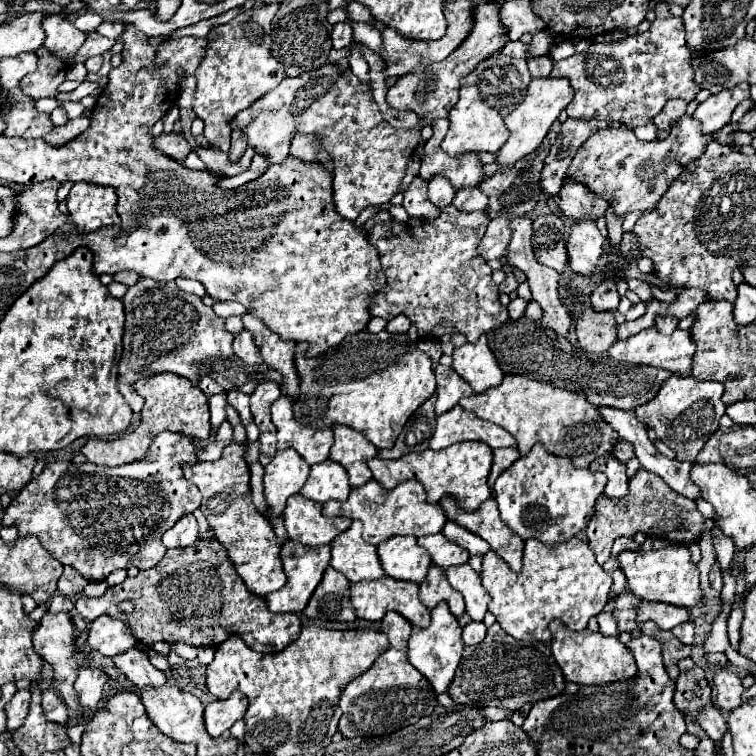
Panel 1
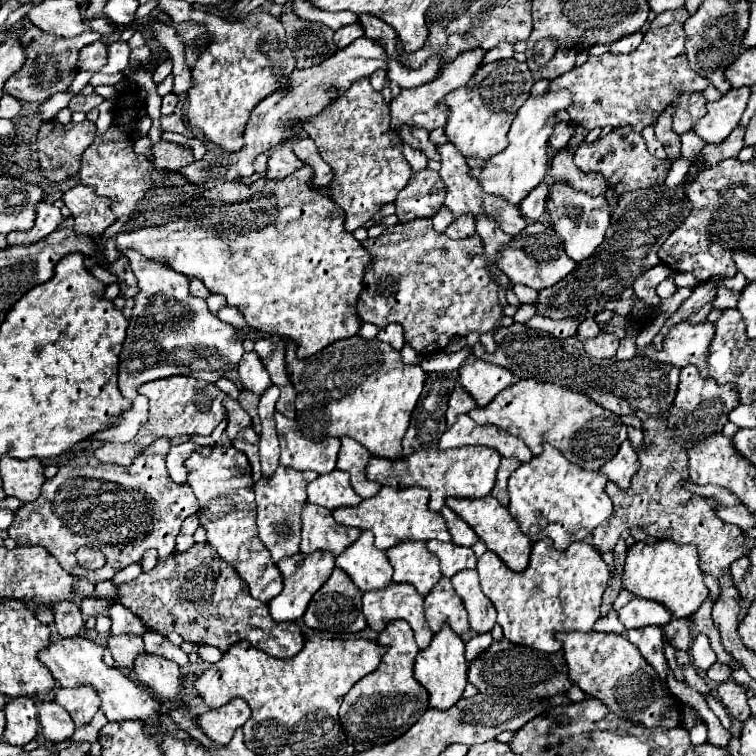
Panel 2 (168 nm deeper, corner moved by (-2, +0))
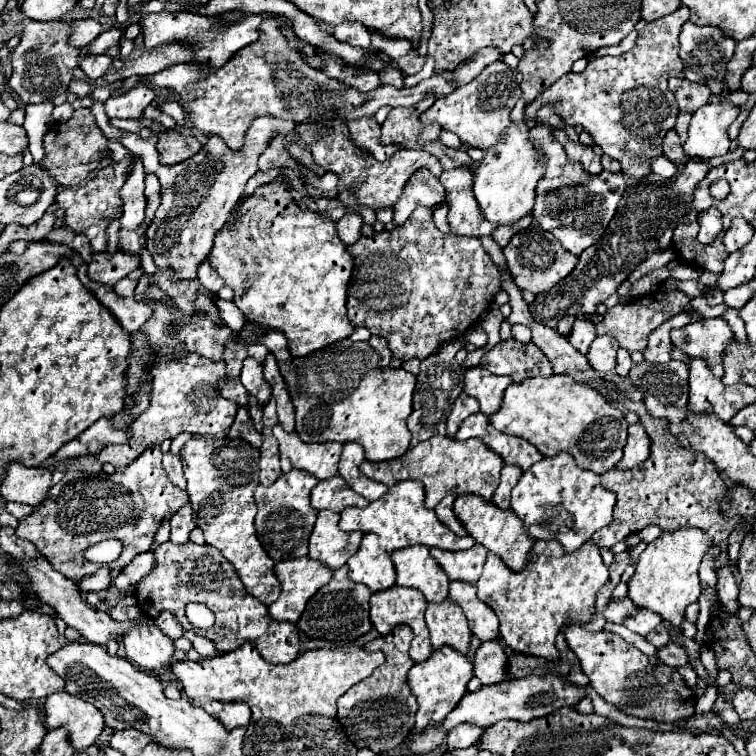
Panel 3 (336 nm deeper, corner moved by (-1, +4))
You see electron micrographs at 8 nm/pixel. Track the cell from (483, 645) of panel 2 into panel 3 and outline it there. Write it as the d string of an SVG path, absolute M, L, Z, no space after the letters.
M498 640L482 642L474 656L474 676L486 684L498 684L504 682L504 666L508 664L508 656L502 650Z

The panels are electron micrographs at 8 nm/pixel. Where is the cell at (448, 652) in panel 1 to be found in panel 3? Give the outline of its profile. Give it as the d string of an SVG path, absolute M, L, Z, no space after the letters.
M448 646L434 650L426 662L414 664L408 672L408 686L418 700L414 730L424 730L424 726L444 722L448 712L452 712L456 708L456 702L460 702L460 698L466 694L466 684L472 676L474 674L470 658L464 658L464 654L458 654Z

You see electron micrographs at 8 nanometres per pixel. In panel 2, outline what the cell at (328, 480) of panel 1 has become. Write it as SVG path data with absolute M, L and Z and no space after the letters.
M333 470L313 480L307 486L307 496L311 504L323 506L327 510L335 510L341 506L357 506L361 502L361 498L351 488L349 474L341 470Z

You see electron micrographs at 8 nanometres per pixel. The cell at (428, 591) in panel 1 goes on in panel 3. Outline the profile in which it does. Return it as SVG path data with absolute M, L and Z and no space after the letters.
M444 600L440 604L428 604L426 624L430 628L434 650L450 646L460 654L468 654L472 632L460 606L454 606L450 600Z

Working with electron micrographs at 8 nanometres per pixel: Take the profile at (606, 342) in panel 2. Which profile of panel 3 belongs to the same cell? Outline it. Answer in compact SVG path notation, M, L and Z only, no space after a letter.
M598 336L592 346L590 346L590 352L586 354L590 366L604 374L604 372L610 372L614 370L616 366L616 352L618 352L618 342L614 338L608 338L608 336Z

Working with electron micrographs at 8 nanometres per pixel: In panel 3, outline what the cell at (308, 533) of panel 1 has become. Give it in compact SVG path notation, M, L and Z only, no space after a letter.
M320 510L316 526L310 536L310 558L336 570L348 562L348 558L358 550L362 532L344 532L338 526L340 516L330 510Z

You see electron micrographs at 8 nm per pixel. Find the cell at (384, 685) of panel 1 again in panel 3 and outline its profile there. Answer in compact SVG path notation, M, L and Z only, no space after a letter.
M400 624L388 636L380 636L364 646L366 652L382 650L386 656L386 662L372 676L352 686L338 700L338 722L344 726L350 742L356 748L370 748L376 754L384 754L400 746L400 742L404 742L404 738L408 738L408 734L412 732L418 704L406 682L406 674L414 666L414 662L408 656L410 642L412 642L410 626Z

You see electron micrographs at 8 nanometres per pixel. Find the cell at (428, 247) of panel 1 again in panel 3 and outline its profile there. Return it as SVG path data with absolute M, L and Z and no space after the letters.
M416 208L412 212L412 216L398 228L394 228L392 232L378 232L378 234L372 234L372 236L362 236L356 244L348 246L348 252L354 256L354 272L352 272L352 278L350 278L350 286L348 286L348 300L346 300L346 308L348 308L348 318L354 326L364 326L368 328L374 336L382 336L388 340L388 348L392 352L392 358L398 358L402 362L406 360L412 360L412 358L418 358L418 360L424 360L428 358L430 354L434 354L438 350L438 344L444 344L452 338L458 338L462 334L466 334L470 328L474 328L476 324L480 324L482 320L482 314L492 306L494 302L494 294L498 292L500 288L500 272L498 268L494 266L492 258L484 252L482 244L476 240L476 238L456 238L454 234L442 234L436 226L434 226L434 220L432 220L432 208Z

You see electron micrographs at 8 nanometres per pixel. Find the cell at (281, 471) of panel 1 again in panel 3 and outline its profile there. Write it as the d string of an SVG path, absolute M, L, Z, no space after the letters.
M292 470L282 474L272 486L256 486L254 498L258 506L256 514L256 534L262 548L274 562L294 560L308 554L308 538L316 522L316 510L310 506L310 490L318 484L314 476L302 470Z

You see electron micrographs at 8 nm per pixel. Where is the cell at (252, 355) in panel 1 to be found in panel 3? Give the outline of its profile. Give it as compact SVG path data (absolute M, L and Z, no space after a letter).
M246 358L244 360L242 374L240 374L240 382L244 384L246 392L260 402L260 406L266 406L270 402L272 390L268 388L268 382L264 382L262 364L258 364L254 358Z

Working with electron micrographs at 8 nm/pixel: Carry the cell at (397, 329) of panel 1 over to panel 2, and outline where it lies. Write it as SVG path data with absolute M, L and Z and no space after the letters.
M387 324L387 326L377 334L377 338L379 338L381 342L391 344L395 350L401 350L403 344L405 344L403 334L405 334L405 332L403 332L403 326L401 326L401 324Z

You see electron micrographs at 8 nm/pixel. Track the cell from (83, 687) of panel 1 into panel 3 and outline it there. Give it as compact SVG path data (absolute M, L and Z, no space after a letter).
M56 692L44 702L44 726L48 730L66 728L74 752L80 752L92 746L104 730L104 716L96 706L80 698Z

